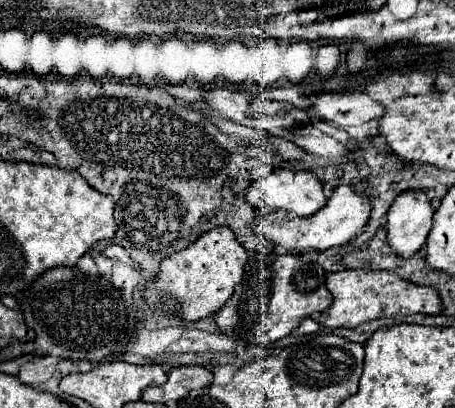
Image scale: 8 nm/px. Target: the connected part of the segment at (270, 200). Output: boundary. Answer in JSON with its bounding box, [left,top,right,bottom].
[245,170,325,216]

